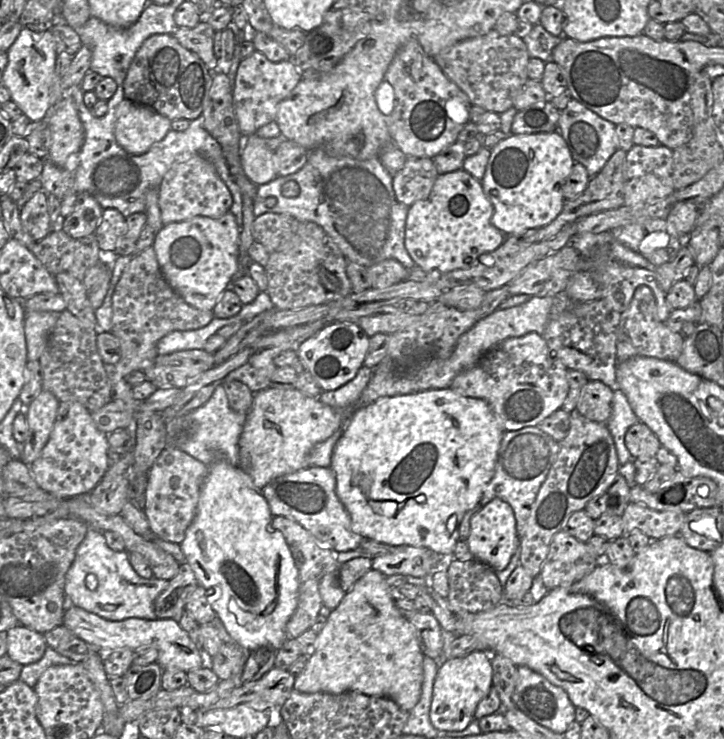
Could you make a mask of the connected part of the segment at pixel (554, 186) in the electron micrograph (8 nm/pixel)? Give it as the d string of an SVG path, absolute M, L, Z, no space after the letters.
M558 130L507 135L491 150L483 179L483 192L493 206L492 225L506 236L550 224L562 211L562 188L575 162Z

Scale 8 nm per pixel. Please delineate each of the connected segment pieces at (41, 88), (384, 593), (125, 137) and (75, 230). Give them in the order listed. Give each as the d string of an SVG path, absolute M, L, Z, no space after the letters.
M22 27L14 43L7 50L8 61L4 69L1 84L7 88L11 100L15 102L30 121L38 121L45 117L48 109L68 96L67 90L80 85L86 72L90 69L92 52L82 45L73 56L65 74L59 75L55 70L55 40L49 30L33 32Z
M371 568L346 592L318 634L315 652L308 658L303 671L296 676L293 687L295 690L302 693L328 694L356 691L369 696L389 698L404 711L413 709L422 692L424 654L415 627L395 605L395 590L388 586L386 577L388 576Z
M124 98L116 108L114 134L128 153L141 155L164 139L172 121L154 109Z
M79 193L73 211L62 221L62 230L72 238L94 234L102 212L103 208L92 195Z

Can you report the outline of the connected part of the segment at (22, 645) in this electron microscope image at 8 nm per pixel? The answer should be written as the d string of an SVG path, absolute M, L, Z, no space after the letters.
M22 625L9 629L6 640L6 655L22 666L38 662L48 646L43 634Z

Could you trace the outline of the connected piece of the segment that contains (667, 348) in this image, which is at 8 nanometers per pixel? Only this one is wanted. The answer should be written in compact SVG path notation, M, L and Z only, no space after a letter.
M639 286L627 307L621 313L616 345L617 362L623 362L635 356L653 357L675 362L683 349L684 339L679 332L671 331L657 315L655 297L647 286Z

